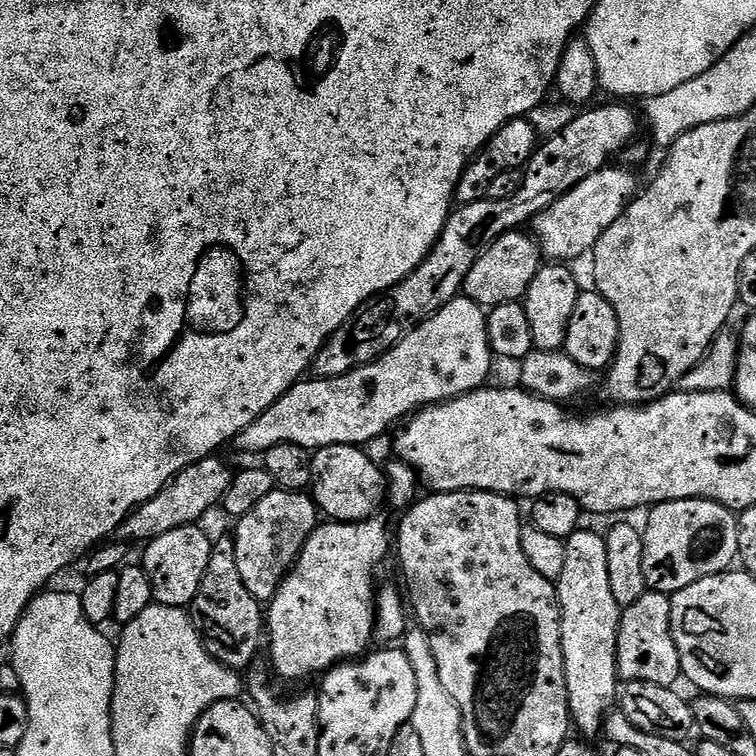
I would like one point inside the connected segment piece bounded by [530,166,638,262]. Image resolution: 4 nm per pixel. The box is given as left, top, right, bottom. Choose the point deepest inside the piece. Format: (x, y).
(571, 228)

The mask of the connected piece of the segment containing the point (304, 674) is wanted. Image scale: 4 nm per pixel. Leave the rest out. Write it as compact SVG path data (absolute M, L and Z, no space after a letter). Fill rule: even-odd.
M380 519L359 520L357 524L324 522L312 531L296 565L266 608L266 648L272 651L270 668L275 675L277 672L284 680L308 680L369 651L368 643L373 643L376 630L376 571L394 544L387 522Z

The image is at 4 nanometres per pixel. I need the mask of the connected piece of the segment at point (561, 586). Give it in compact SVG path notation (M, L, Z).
M578 530L564 541L566 563L555 585L560 600L562 658L570 720L575 731L577 728L581 732L581 737L592 738L588 736L601 735L605 719L617 703L618 689L622 684L616 661L622 610L618 602L614 602L614 593L610 590L604 536L584 531Z

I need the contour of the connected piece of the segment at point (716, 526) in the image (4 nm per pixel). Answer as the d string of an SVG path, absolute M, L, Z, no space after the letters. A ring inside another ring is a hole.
M675 500L655 505L647 516L648 525L642 528L642 574L646 574L651 591L671 594L686 590L686 586L721 575L737 563L740 522L733 509L713 500Z

